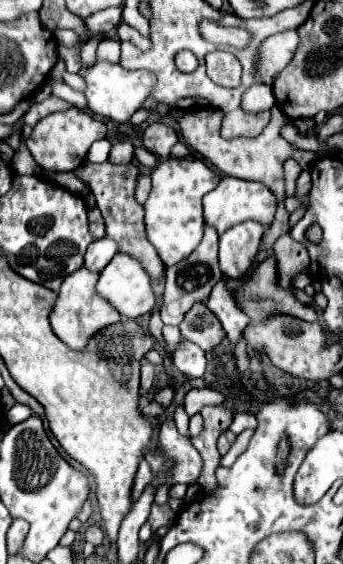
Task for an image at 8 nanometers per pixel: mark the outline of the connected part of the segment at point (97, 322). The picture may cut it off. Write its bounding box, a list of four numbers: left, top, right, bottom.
[50,267,122,351]

